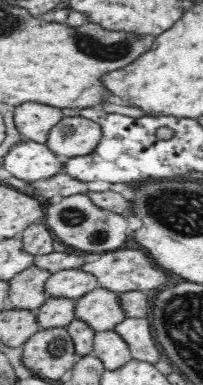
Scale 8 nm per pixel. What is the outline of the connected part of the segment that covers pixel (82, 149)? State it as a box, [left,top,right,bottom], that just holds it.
[47,116,101,160]

